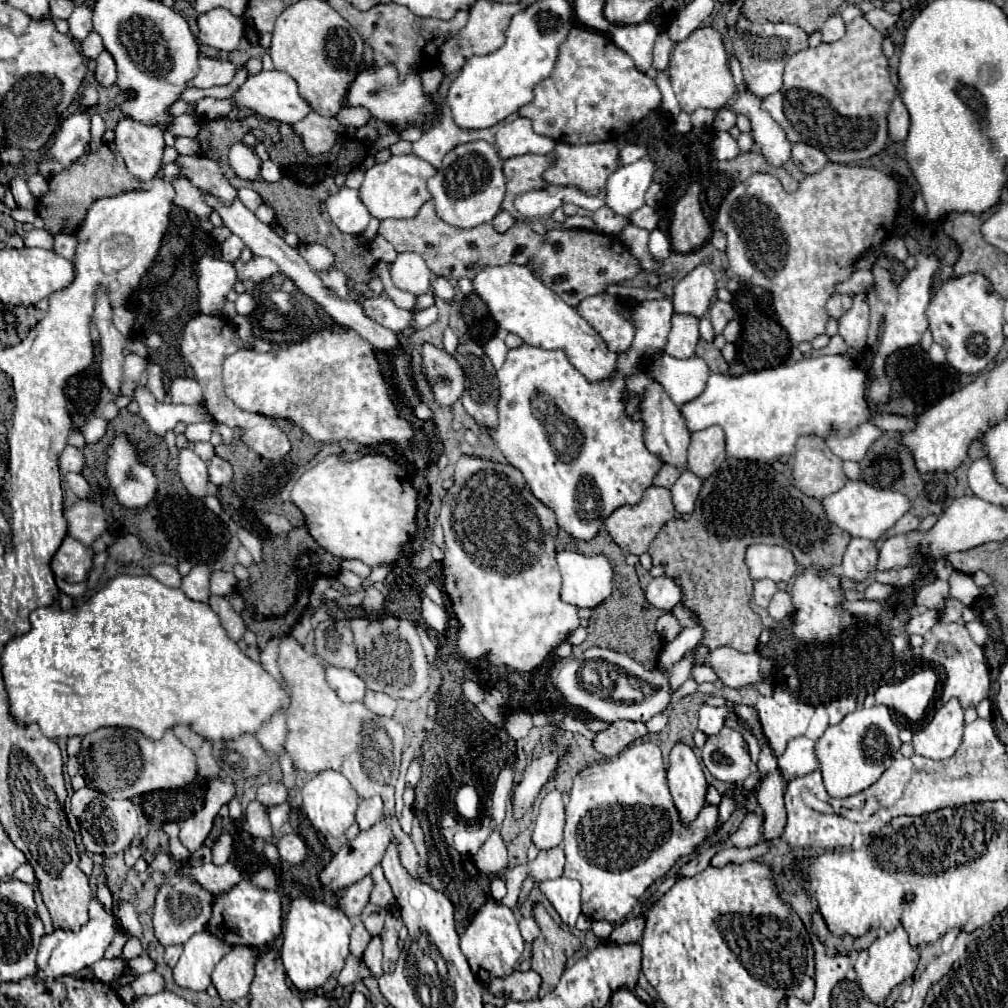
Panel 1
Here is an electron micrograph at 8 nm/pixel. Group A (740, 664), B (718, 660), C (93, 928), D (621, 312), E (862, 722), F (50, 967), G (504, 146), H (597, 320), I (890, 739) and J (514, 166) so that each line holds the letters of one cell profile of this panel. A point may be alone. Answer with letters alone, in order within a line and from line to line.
A B
C F
D H
E I
G
J

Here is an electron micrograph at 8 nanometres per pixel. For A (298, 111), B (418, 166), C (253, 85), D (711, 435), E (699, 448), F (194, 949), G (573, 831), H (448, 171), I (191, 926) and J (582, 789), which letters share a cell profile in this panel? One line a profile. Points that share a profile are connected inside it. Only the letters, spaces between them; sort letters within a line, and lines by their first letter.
A C
B
D E
F
G J
H
I

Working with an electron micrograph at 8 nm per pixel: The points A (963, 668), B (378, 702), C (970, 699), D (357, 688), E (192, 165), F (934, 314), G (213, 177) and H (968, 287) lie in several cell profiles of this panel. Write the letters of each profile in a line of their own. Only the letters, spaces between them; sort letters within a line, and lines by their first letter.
A C
B
D
E G
F H

